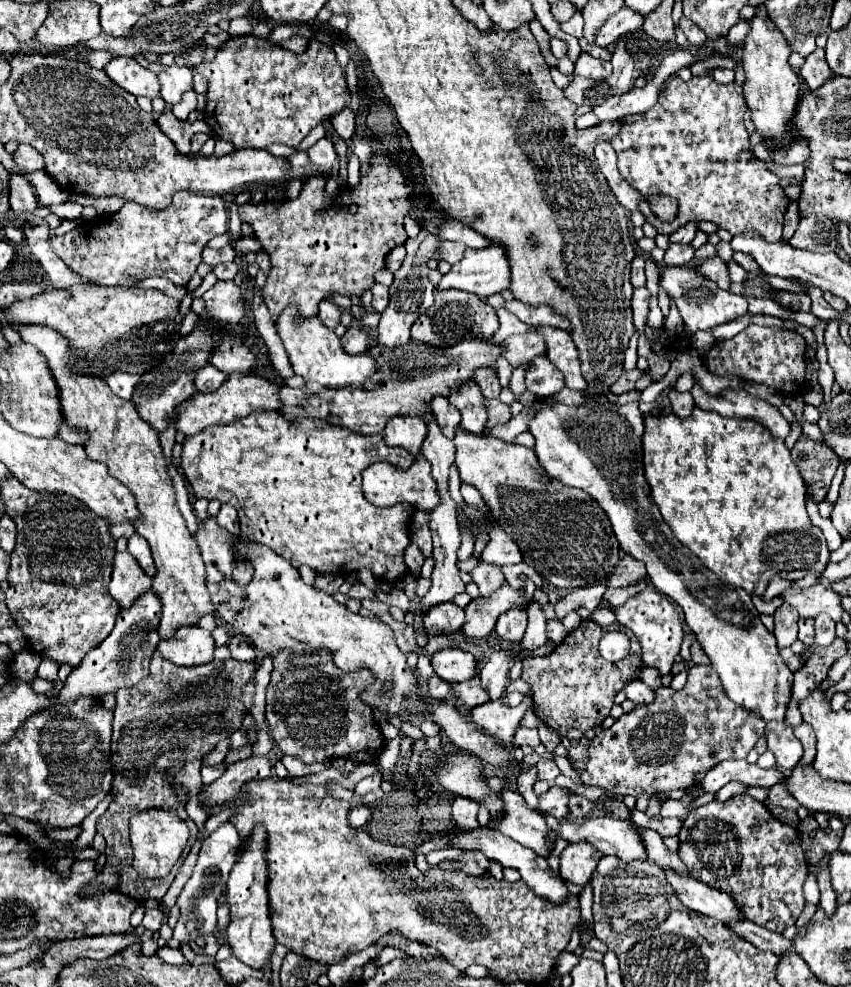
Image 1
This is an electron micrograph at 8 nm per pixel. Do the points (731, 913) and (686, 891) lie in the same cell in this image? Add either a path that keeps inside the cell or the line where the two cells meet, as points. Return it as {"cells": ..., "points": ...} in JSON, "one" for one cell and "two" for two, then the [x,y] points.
{"cells":"one","points":[[708,900]]}

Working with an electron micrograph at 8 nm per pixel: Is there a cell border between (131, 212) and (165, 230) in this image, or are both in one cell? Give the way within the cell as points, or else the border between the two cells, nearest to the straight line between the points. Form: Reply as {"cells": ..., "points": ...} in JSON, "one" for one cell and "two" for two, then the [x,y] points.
{"cells":"one","points":[[147,222],[162,229]]}

